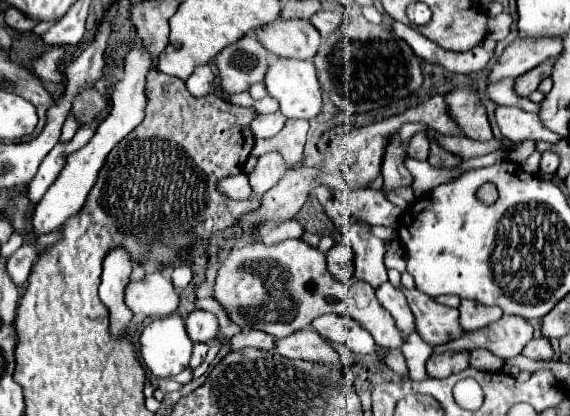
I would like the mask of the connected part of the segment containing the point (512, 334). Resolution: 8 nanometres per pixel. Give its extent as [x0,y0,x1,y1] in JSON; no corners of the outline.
[434,315,534,359]

